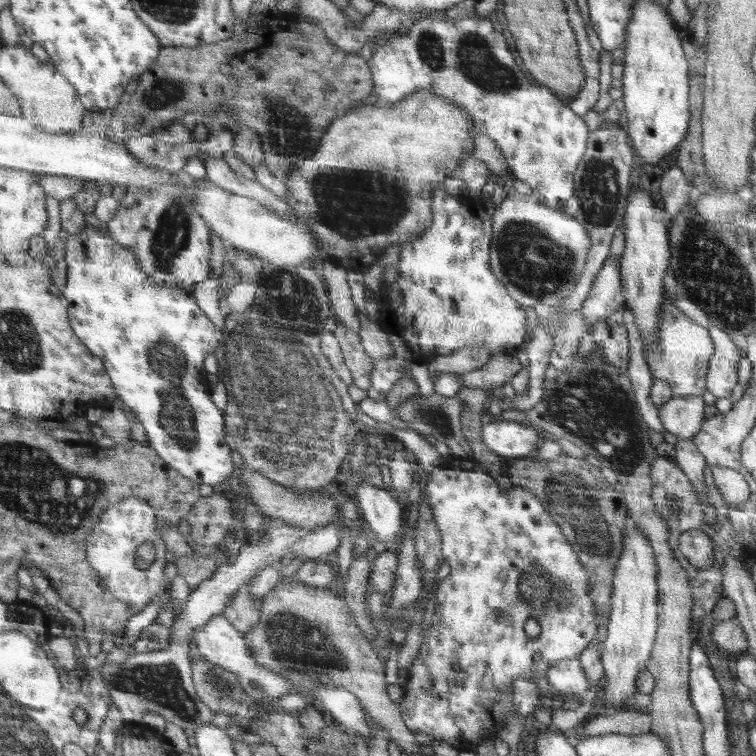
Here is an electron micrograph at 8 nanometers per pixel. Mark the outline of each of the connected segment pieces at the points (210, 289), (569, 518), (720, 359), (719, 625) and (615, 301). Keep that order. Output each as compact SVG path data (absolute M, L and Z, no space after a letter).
M217 276L208 277L202 282L195 284L191 296L195 298L197 306L206 314L206 317L220 330L223 328L225 316L220 311L219 302L221 299L221 283Z
M564 453L550 460L544 460L538 456L532 456L532 458L528 456L528 458L519 458L518 460L520 462L512 464L510 470L506 472L509 479L514 486L521 486L535 493L543 503L543 507L562 528L575 552L578 553L587 576L591 577L591 596L595 601L595 607L601 614L598 618L599 624L608 624L610 612L612 612L610 598L613 595L614 572L618 568L619 556L622 552L623 532L628 529L626 526L630 521L627 501L621 484L608 483L600 472L600 468L588 463L585 458L581 459Z
M713 325L712 340L715 340L715 354L711 356L708 368L708 390L718 398L730 398L732 388L736 386L736 366L740 360L740 350L736 348L736 339L726 331Z
M734 616L728 620L715 620L712 640L718 648L728 651L732 656L742 656L748 650L748 641L742 633L738 619Z
M610 254L595 276L590 294L581 307L583 319L590 332L597 322L622 310L625 306L620 269L621 257L616 258Z

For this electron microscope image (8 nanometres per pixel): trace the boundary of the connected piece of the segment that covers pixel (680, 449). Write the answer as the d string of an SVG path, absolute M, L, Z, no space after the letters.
M677 439L675 443L676 461L681 471L687 476L690 483L693 484L699 495L705 493L704 469L706 459L702 453L696 448L694 440Z

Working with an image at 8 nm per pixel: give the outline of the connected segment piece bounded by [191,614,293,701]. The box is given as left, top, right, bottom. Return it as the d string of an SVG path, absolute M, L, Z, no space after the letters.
M223 614L213 616L205 626L199 628L194 633L191 642L196 655L208 658L208 661L226 669L228 673L234 673L239 678L243 691L247 693L248 697L256 699L256 701L258 699L276 701L283 696L288 696L293 690L293 685L288 680L284 680L280 674L272 672L270 668L256 664L255 657L251 656L251 650L248 649L243 634Z

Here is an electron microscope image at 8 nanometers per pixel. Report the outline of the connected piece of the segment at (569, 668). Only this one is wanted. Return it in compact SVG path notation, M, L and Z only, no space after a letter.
M558 660L554 666L548 668L545 676L552 688L560 690L564 694L574 693L580 699L592 685L588 683L584 669L576 660Z

